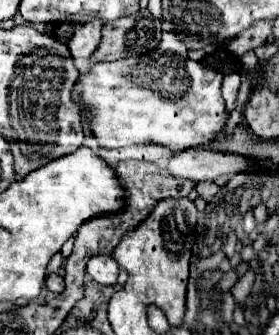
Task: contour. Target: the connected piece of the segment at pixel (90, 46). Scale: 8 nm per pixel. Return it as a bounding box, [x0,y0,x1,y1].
[68,18,102,58]

